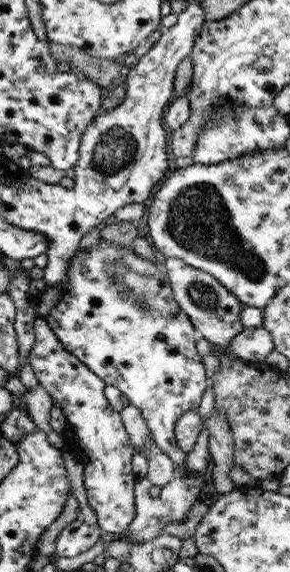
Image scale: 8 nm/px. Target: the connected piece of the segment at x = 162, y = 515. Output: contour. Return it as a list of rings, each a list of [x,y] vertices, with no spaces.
[[[202,473],[194,474],[194,476],[175,476],[161,487],[160,494],[156,498],[150,497],[148,493],[144,495],[142,491],[136,493],[136,515],[134,520],[130,522],[130,526],[125,530],[129,532],[129,537],[142,541],[145,546],[163,533],[165,527],[169,523],[176,521],[184,521],[184,518],[190,511],[190,507],[198,500],[198,495],[202,493],[202,487],[206,485],[206,480],[202,477]]]

